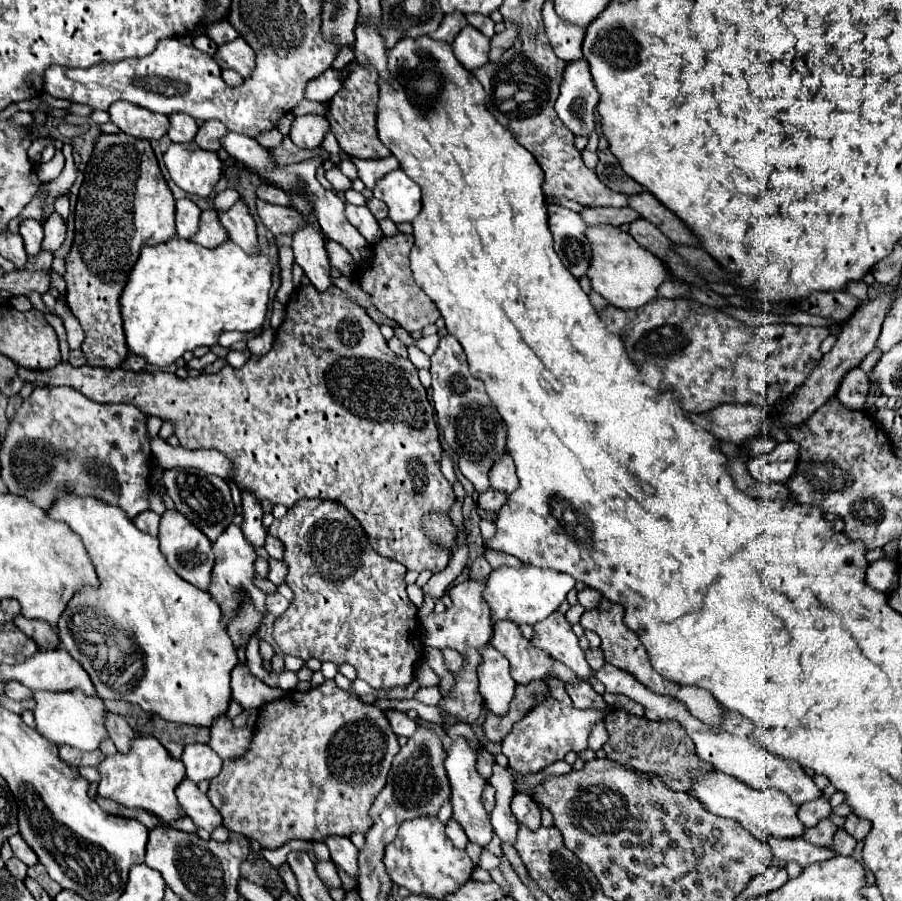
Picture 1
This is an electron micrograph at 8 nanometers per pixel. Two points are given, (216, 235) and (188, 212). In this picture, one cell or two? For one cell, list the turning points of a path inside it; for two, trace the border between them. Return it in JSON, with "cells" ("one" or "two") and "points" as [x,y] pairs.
{"cells":"two","points":[[190,240],[190,237],[193,237],[198,232],[199,220],[202,211]]}

